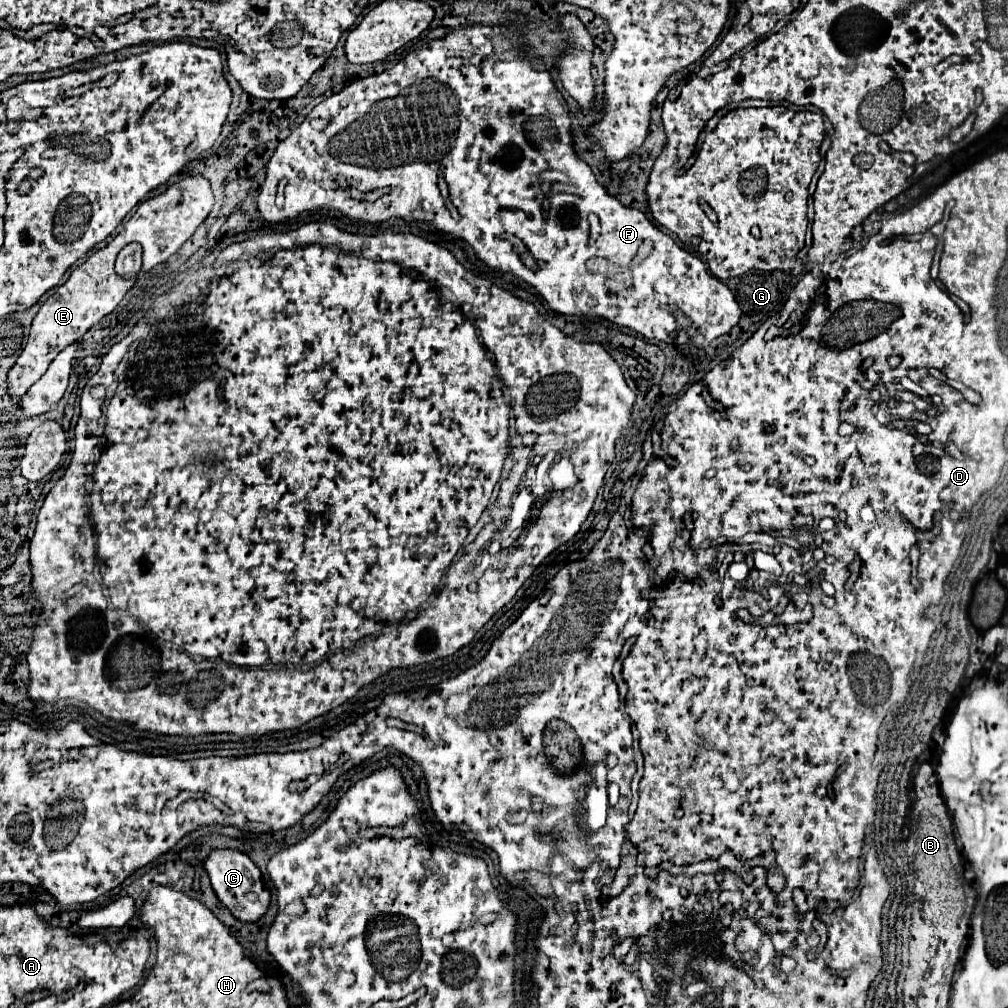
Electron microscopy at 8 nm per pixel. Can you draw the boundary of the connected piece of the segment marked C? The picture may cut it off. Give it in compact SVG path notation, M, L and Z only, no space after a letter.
M213 849L205 859L205 871L211 879L213 891L217 893L219 901L241 921L257 921L269 907L269 891L261 881L261 871L255 863L237 849Z

